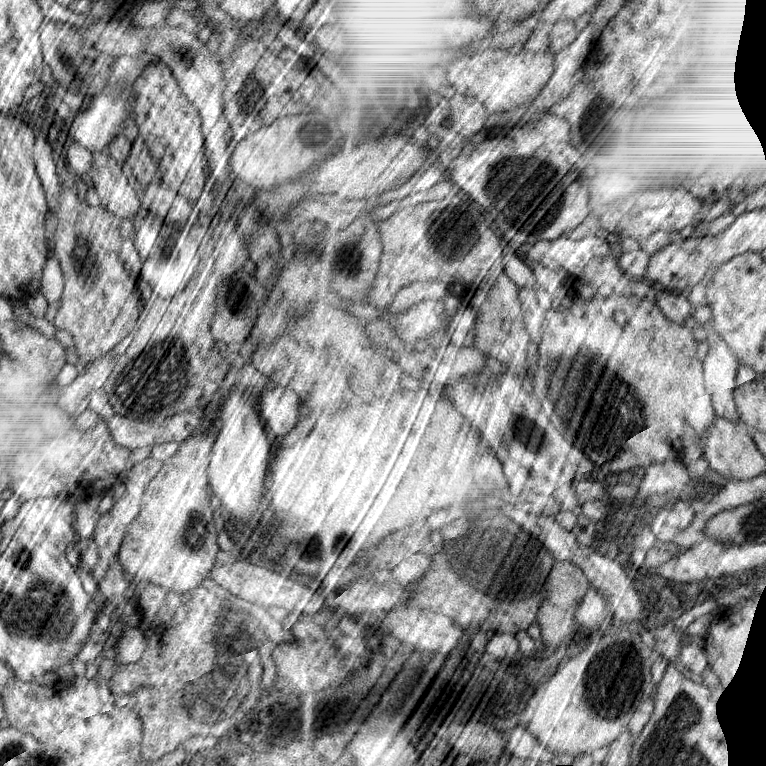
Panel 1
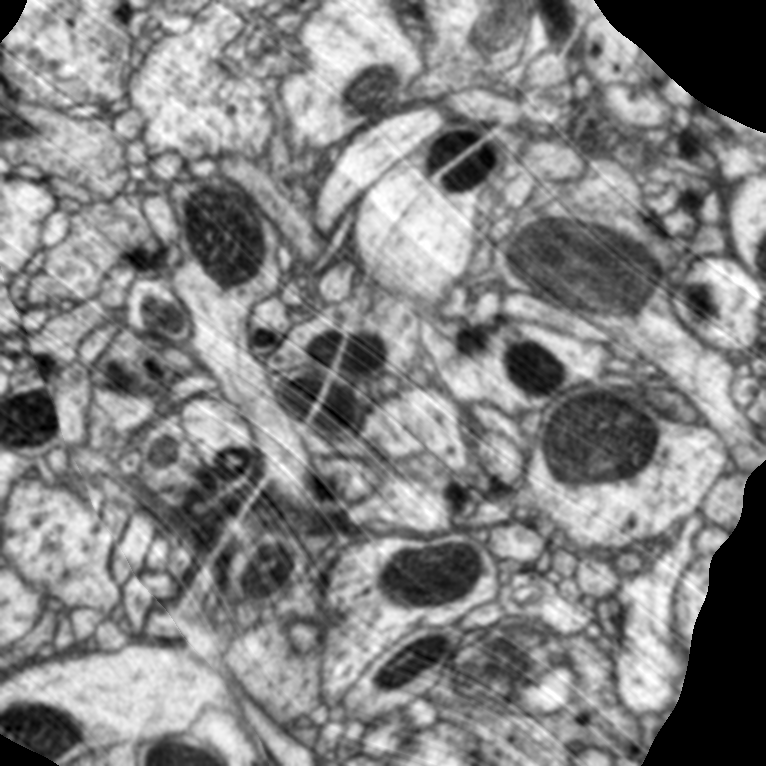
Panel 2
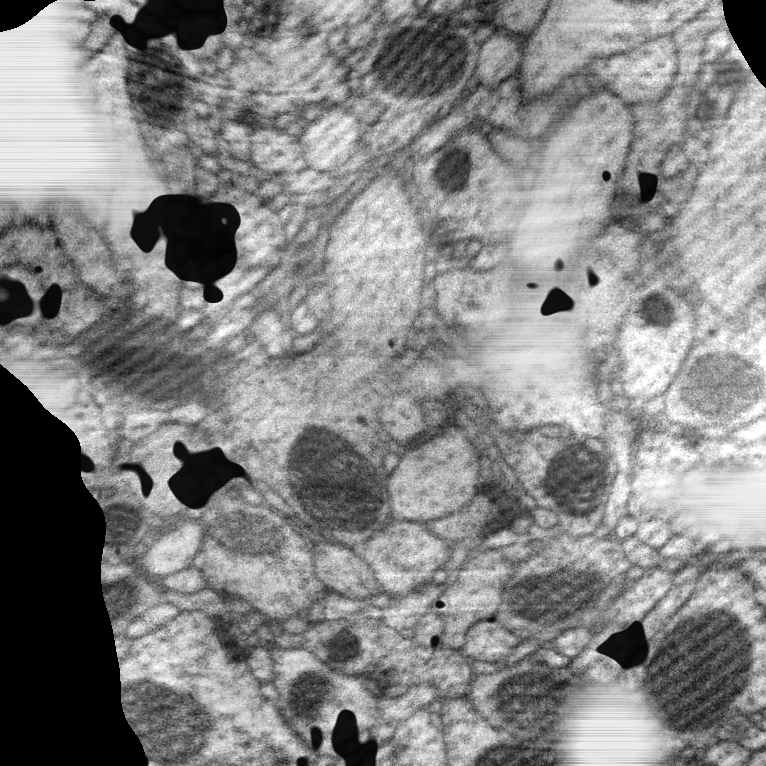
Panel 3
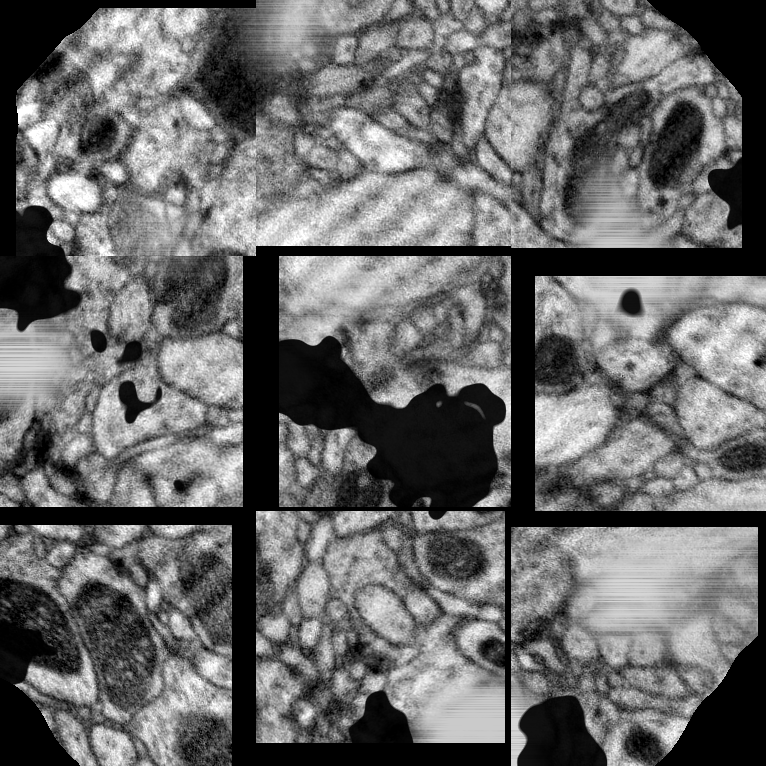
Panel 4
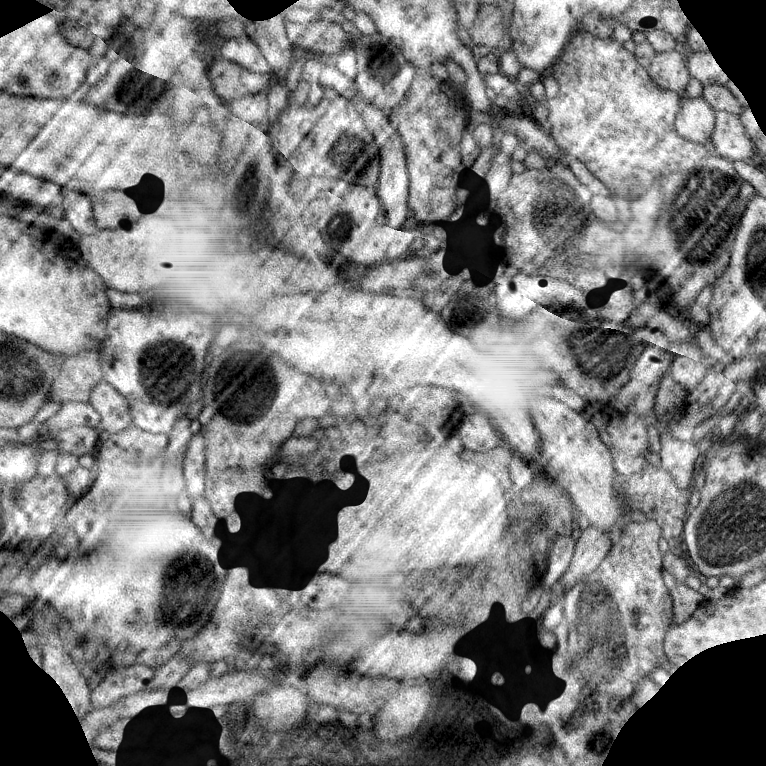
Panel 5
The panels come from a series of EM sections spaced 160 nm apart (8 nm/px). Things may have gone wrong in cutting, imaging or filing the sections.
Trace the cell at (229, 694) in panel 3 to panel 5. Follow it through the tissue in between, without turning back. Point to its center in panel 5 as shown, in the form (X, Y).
(754, 626)

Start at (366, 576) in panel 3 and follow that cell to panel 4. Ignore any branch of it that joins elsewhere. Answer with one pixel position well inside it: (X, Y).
(128, 314)

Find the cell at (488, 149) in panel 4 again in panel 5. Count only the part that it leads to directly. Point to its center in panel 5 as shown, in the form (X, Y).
(203, 519)

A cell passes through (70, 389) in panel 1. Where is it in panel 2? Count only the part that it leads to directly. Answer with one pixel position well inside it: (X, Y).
(158, 212)

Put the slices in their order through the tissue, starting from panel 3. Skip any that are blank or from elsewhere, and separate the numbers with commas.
3, 4, 5, 1, 2

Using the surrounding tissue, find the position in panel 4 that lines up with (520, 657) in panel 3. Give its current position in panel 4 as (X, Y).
(120, 576)

